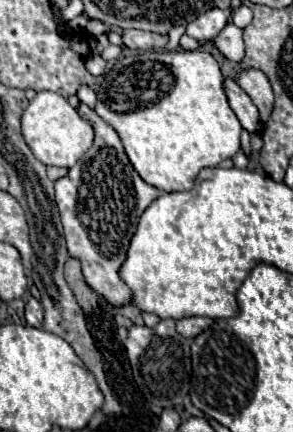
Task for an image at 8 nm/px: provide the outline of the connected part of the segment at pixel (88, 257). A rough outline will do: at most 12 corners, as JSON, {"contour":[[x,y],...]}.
{"contour":[[83,103],[95,143],[55,181],[67,253],[109,305],[161,191]]}

